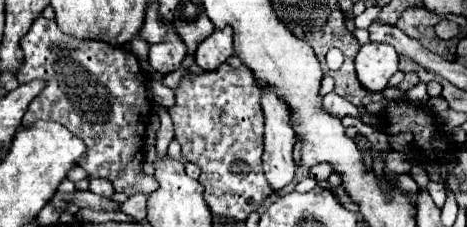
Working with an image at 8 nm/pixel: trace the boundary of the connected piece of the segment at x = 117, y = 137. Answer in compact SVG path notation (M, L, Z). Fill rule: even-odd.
M38 17L30 31L20 41L24 49L24 63L16 77L20 83L30 83L32 79L52 81L58 85L46 85L44 91L30 103L22 123L32 125L36 119L58 121L70 127L74 135L84 139L88 145L86 157L80 159L80 167L90 177L104 177L112 181L114 189L120 193L150 195L158 183L154 177L142 173L144 161L144 133L150 123L152 107L146 97L148 77L140 69L138 59L124 49L112 47L96 39L76 39L62 33L56 21ZM58 87L58 93L48 93L48 89Z

